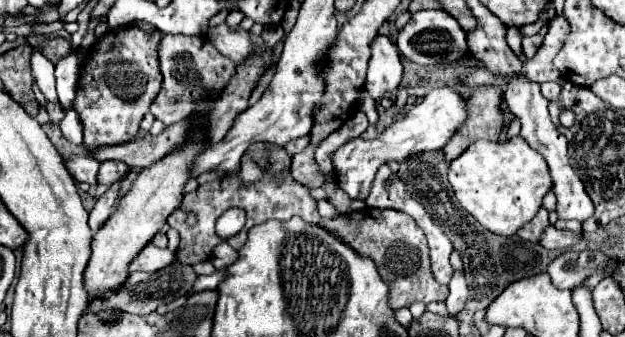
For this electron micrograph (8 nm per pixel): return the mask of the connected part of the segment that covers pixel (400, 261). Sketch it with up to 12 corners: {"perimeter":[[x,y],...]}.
{"perimeter":[[365,208],[319,224],[375,260],[393,310],[445,302],[425,234]]}

